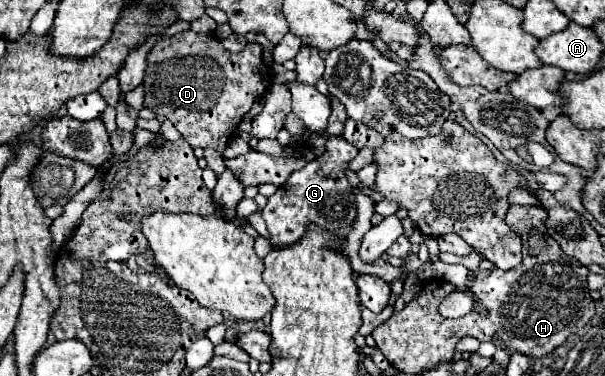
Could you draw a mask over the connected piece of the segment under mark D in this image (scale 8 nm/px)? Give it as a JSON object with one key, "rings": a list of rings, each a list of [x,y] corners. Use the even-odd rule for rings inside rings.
{"rings":[[[193,30],[159,38],[149,54],[143,106],[157,116],[169,118],[193,148],[213,148],[223,156],[241,116],[271,86],[271,70],[263,64],[261,52],[261,44],[251,42],[241,54],[231,54],[219,46],[215,34],[197,34]]]}

